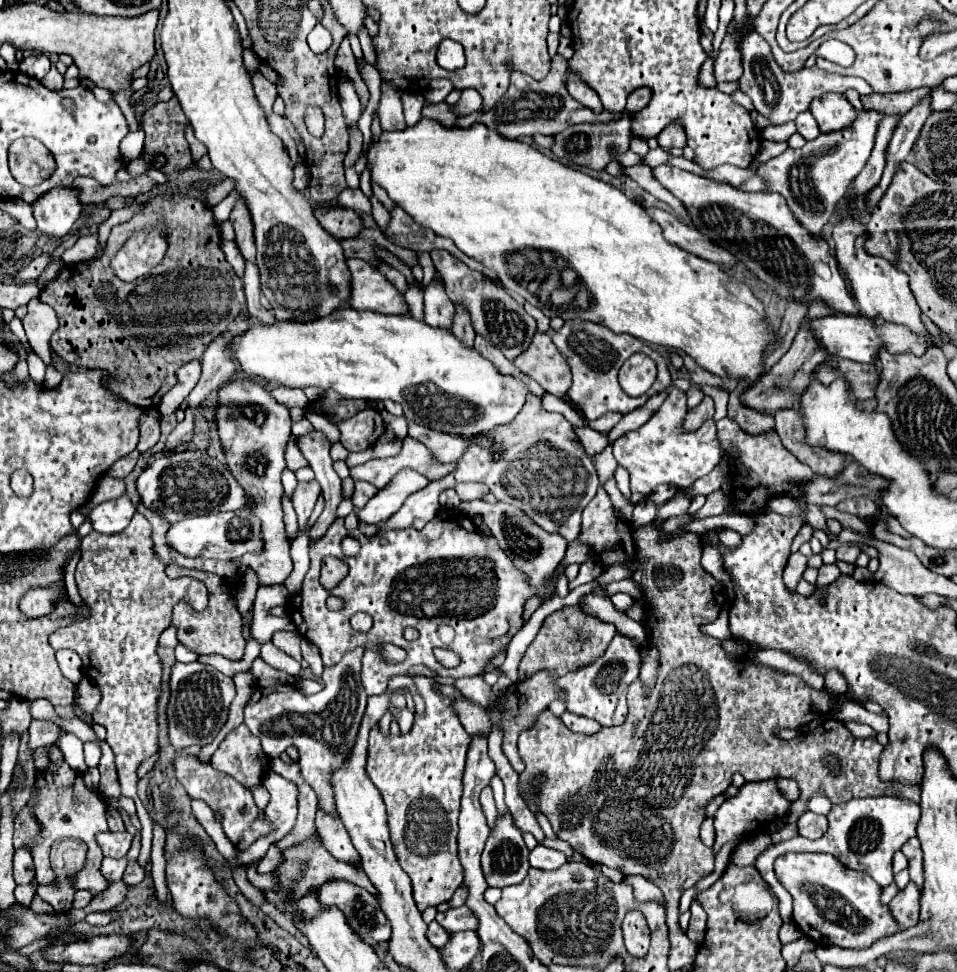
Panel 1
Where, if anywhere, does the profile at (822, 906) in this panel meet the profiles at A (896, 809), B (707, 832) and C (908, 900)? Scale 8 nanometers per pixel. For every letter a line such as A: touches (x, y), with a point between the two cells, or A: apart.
A: touches (816, 852)
B: apart
C: touches (893, 917)

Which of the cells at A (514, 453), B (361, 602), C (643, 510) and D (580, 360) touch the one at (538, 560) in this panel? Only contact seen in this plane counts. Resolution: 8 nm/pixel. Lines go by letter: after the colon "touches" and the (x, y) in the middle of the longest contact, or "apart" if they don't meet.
A: touches (533, 520)
B: touches (515, 564)
C: apart
D: apart

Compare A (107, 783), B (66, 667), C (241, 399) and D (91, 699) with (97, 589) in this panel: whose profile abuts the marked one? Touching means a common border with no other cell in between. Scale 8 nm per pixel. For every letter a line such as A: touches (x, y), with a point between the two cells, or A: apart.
A: touches (115, 765)
B: touches (77, 655)
C: touches (151, 537)
D: touches (98, 690)

